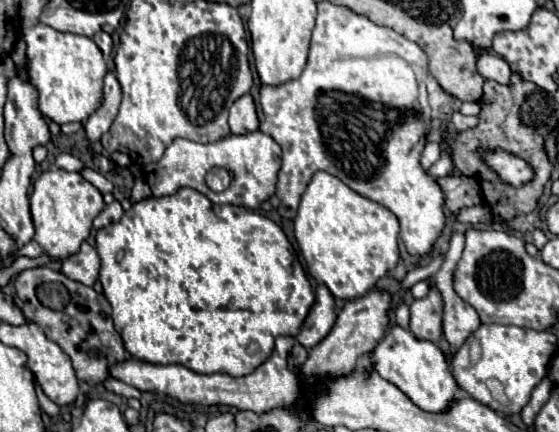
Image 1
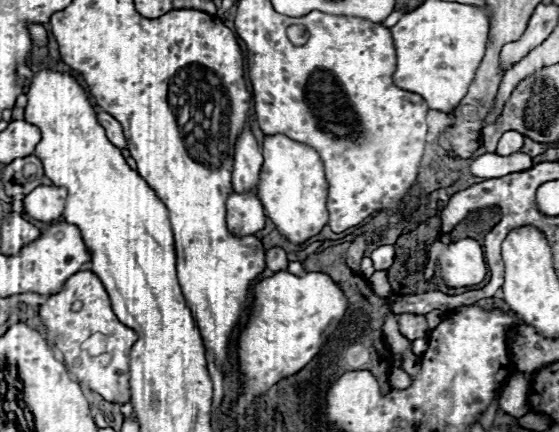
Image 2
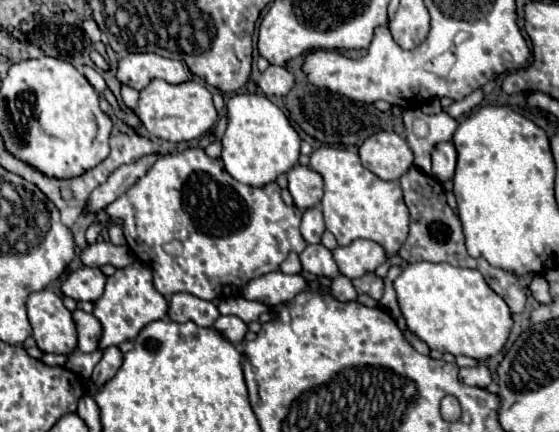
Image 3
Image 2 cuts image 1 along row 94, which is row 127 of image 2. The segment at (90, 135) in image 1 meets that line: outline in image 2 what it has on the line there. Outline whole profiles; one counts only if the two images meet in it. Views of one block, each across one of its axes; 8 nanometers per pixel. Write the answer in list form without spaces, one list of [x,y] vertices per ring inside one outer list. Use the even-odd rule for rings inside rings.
[[[100,112],[100,114],[98,114],[98,122],[104,126],[106,136],[108,136],[108,140],[110,140],[114,146],[118,146],[118,148],[124,148],[124,146],[126,146],[126,138],[124,138],[124,134],[122,134],[122,126],[120,126],[118,120],[114,120],[114,118],[112,118],[110,114],[106,114],[106,112]]]

